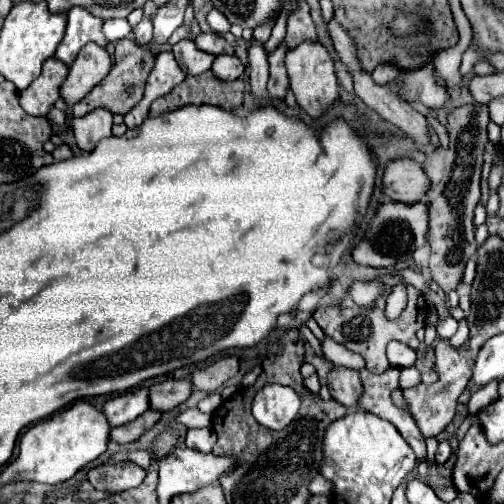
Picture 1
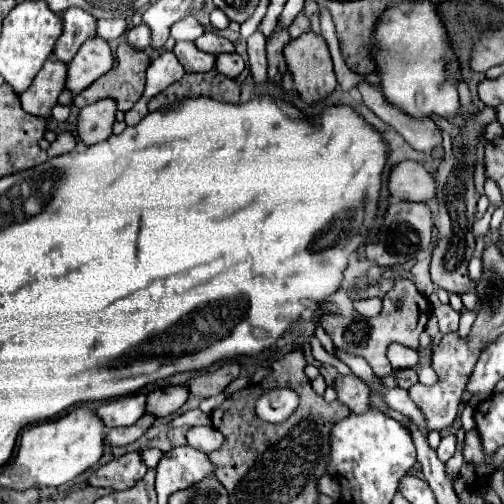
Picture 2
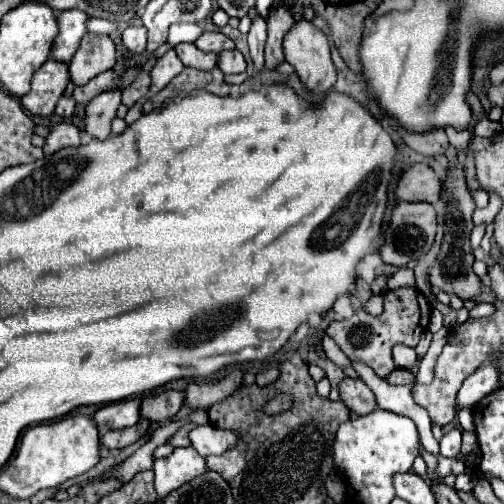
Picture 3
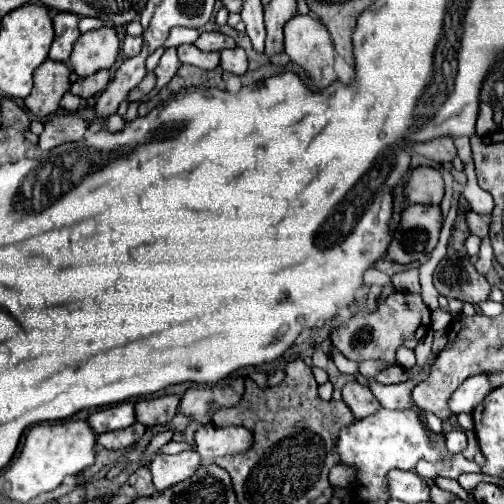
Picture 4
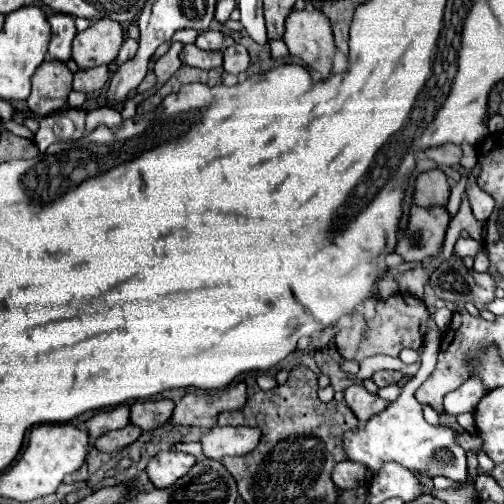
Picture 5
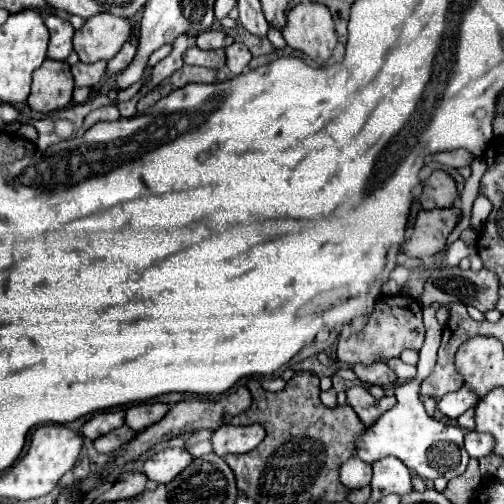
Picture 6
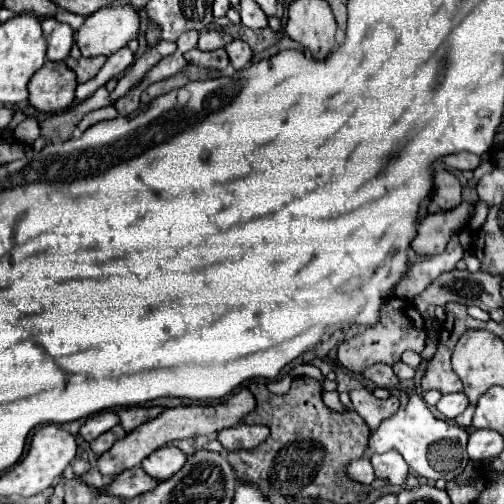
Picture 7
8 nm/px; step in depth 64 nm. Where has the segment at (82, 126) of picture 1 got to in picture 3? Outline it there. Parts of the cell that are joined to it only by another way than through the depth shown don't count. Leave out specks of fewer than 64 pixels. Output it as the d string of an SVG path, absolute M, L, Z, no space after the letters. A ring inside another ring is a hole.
M110 90L90 100L84 116L84 132L96 140L106 140L110 136L110 124L116 118L120 106L120 90Z

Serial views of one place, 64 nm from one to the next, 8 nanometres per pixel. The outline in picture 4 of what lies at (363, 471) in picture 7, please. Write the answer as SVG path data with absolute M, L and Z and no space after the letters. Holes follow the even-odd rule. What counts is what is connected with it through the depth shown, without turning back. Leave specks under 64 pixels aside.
M336 464L330 470L330 484L332 486L342 486L342 488L350 488L356 480L356 472L354 468L346 466L346 464Z

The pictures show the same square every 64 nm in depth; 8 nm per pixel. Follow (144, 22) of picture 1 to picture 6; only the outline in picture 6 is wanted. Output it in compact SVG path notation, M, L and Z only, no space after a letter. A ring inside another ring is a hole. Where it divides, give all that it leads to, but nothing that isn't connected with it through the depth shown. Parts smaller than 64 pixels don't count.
M126 42L126 44L122 46L122 50L108 62L108 74L118 74L118 72L122 72L122 70L132 62L134 54L136 54L136 46L134 46L132 42Z

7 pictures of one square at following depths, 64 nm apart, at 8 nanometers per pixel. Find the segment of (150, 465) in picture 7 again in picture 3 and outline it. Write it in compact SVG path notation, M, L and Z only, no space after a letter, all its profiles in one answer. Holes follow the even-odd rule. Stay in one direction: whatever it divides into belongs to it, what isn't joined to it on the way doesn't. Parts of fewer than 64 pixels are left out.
M192 446L176 448L170 456L158 458L154 462L154 474L156 474L154 484L158 500L162 502L172 490L178 490L190 480L202 476L204 472L208 472L206 460Z

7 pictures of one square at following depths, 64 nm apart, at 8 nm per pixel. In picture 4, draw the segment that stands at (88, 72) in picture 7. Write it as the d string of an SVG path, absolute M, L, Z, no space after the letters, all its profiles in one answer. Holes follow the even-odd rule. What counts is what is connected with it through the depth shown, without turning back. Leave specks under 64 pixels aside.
M100 70L100 72L96 72L94 76L88 76L88 78L84 78L84 80L78 78L78 80L72 84L70 92L72 92L74 96L80 96L80 98L92 98L92 96L100 94L100 92L106 88L108 80L110 80L110 72L108 72L108 70Z

